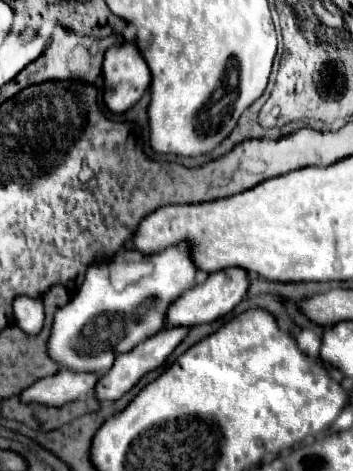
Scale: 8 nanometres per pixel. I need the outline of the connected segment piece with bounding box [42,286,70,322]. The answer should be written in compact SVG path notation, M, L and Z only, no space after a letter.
M54 286L54 288L50 288L50 290L48 290L48 292L46 292L44 296L42 296L46 320L48 320L48 322L52 322L52 318L54 318L54 312L56 312L56 308L64 306L64 304L66 304L68 300L70 300L70 296L68 296L66 288L62 288L62 286Z

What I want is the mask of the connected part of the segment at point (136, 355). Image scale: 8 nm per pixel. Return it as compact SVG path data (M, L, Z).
M168 328L168 330L160 330L158 334L154 334L152 338L146 338L142 344L138 344L138 348L132 348L130 352L118 356L118 360L114 362L112 370L106 372L104 376L98 378L98 386L94 388L94 398L98 402L106 402L106 400L118 400L122 394L126 394L144 374L160 368L166 358L172 354L172 350L180 344L180 340L188 334L190 328Z

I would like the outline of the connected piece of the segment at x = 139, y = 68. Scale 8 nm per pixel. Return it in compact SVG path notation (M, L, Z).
M134 44L110 48L104 56L104 104L108 110L122 114L130 110L150 86L150 70Z

